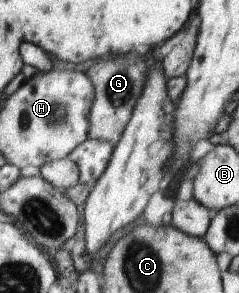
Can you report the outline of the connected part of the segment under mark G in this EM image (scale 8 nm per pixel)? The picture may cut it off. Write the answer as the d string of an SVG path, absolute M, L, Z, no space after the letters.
M116 56L110 60L98 60L92 68L85 72L95 86L95 99L89 114L89 139L111 142L114 146L121 142L125 128L133 119L133 110L143 91L143 84L147 77L146 59L136 56Z

